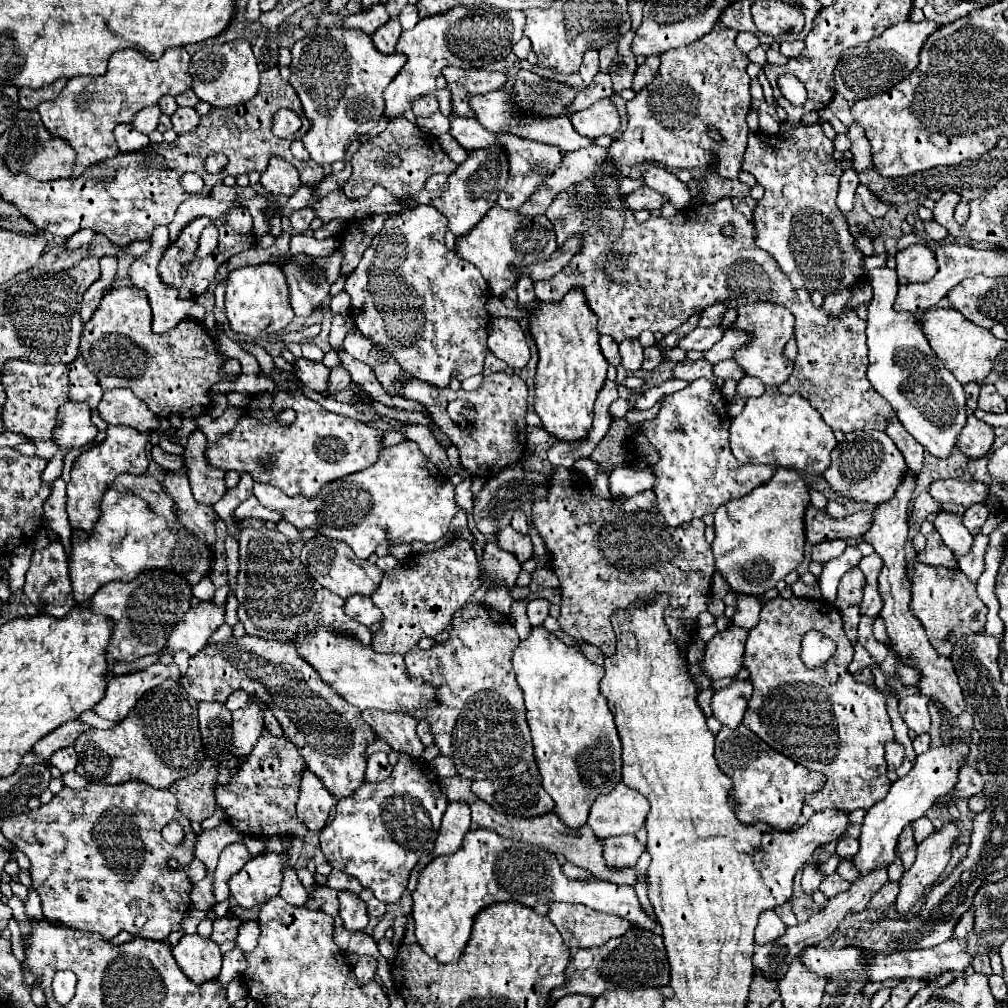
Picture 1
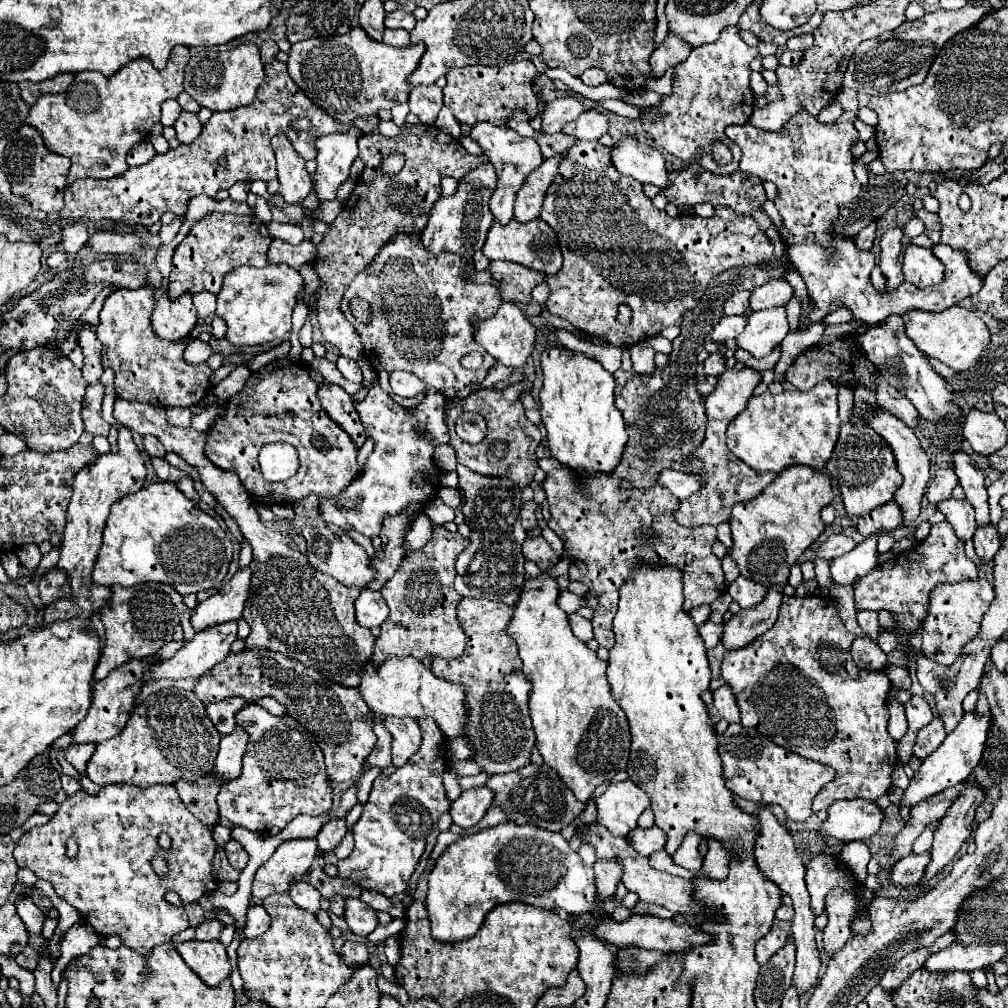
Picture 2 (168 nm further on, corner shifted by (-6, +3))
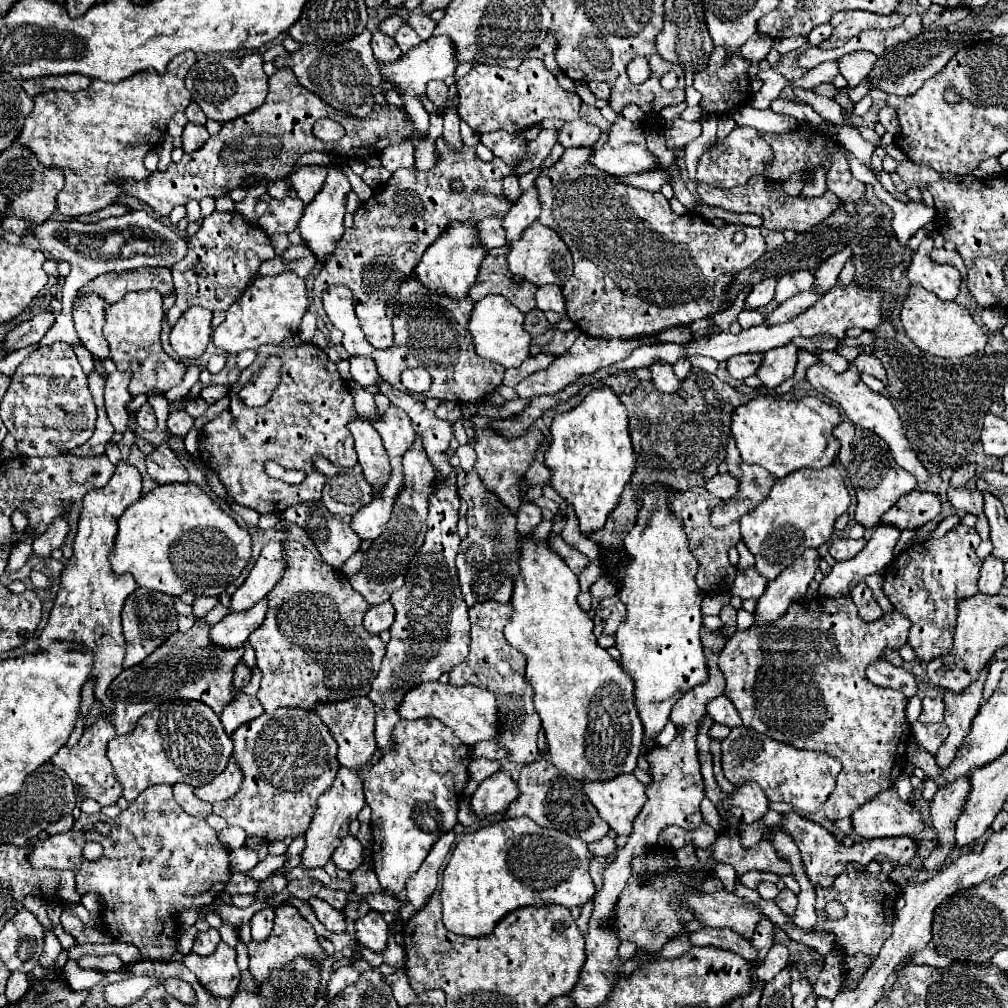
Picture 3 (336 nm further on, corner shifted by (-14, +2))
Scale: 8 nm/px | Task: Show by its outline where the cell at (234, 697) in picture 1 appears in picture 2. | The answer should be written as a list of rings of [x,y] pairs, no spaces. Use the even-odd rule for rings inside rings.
[[[250,703],[236,715],[236,721],[240,723],[240,727],[244,727],[250,741],[248,741],[248,749],[242,759],[242,763],[244,763],[242,775],[236,781],[230,781],[224,787],[220,787],[218,801],[216,801],[220,817],[226,817],[232,825],[240,825],[250,831],[266,833],[272,827],[284,829],[296,815],[322,815],[322,813],[330,811],[332,785],[326,775],[322,749],[318,747],[314,737],[294,717],[290,717],[290,715],[276,717],[276,715],[268,713],[264,707]]]

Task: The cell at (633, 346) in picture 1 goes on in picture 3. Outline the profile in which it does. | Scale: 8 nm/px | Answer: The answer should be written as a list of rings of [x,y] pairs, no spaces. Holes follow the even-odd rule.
[[[662,360],[652,362],[650,372],[652,372],[652,382],[654,382],[654,386],[660,392],[674,392],[674,390],[678,390],[680,380],[676,378],[676,374],[672,372],[672,366],[668,362],[662,362]]]

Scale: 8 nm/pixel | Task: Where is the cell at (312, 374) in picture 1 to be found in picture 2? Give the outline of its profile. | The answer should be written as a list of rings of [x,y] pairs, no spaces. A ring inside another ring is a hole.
[[[324,383],[324,385],[320,385],[318,397],[320,397],[322,407],[330,415],[330,419],[336,421],[352,437],[352,443],[356,445],[356,449],[360,449],[364,445],[364,441],[368,439],[368,435],[362,427],[362,421],[354,409],[350,395],[338,385]]]

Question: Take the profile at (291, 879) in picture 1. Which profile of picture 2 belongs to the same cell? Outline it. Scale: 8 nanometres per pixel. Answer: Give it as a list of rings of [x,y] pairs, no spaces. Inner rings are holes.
[[[296,881],[290,887],[288,895],[298,907],[302,907],[310,913],[316,913],[320,909],[320,893],[316,893],[316,889],[312,889],[312,885],[306,881]]]

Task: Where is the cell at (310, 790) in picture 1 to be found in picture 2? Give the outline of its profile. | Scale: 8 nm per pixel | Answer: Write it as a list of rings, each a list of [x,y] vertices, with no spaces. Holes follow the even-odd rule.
[[[328,821],[316,837],[320,851],[322,853],[334,851],[340,845],[340,841],[344,839],[344,835],[346,835],[346,821]]]

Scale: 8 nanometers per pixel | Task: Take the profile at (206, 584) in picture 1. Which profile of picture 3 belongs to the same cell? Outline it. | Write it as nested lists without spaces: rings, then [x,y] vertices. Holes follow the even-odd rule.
[[[200,596],[200,598],[196,598],[196,602],[192,604],[194,616],[196,618],[204,618],[216,604],[218,604],[218,598],[212,598],[212,596]]]

